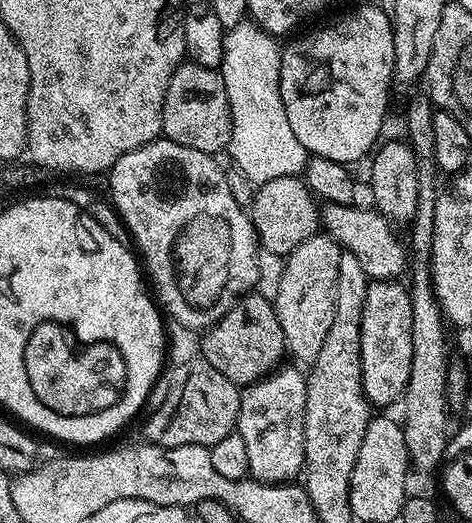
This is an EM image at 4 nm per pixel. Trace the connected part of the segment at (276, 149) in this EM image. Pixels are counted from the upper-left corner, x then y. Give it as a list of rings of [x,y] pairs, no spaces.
[[[244,21],[226,32],[223,40],[223,65],[221,74],[225,81],[225,93],[229,97],[231,110],[231,142],[229,156],[235,162],[234,170],[245,176],[251,183],[258,185],[273,181],[276,177],[302,176],[309,158],[307,150],[297,141],[285,117],[285,105],[281,101],[281,47],[276,36],[263,31],[253,22]]]

